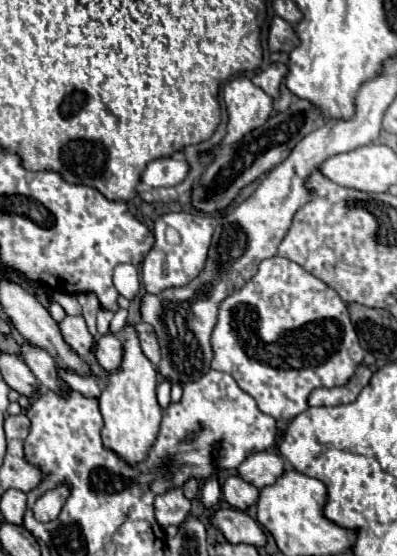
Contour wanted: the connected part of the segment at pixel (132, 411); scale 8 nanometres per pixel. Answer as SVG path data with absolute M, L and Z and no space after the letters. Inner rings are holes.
M127 325L121 337L123 337L123 361L115 373L107 375L103 393L99 397L99 409L105 419L101 437L105 447L113 449L127 463L135 465L147 457L153 439L157 437L163 413L155 397L157 371L151 365L151 361L143 357L143 351L139 349L139 333L135 333L133 325Z

